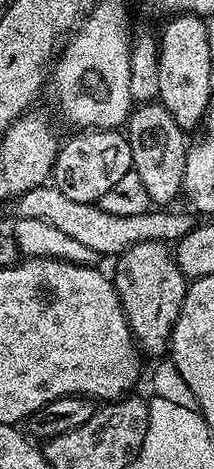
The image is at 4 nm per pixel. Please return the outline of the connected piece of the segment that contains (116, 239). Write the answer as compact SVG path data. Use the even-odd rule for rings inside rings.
M44 184L34 188L17 198L16 211L18 217L44 219L54 227L79 240L80 243L98 253L100 257L117 257L136 243L148 241L164 241L174 243L182 239L188 231L198 224L197 216L193 213L172 213L170 209L151 209L144 215L111 215L94 203L76 203L68 199L63 192L53 185Z

